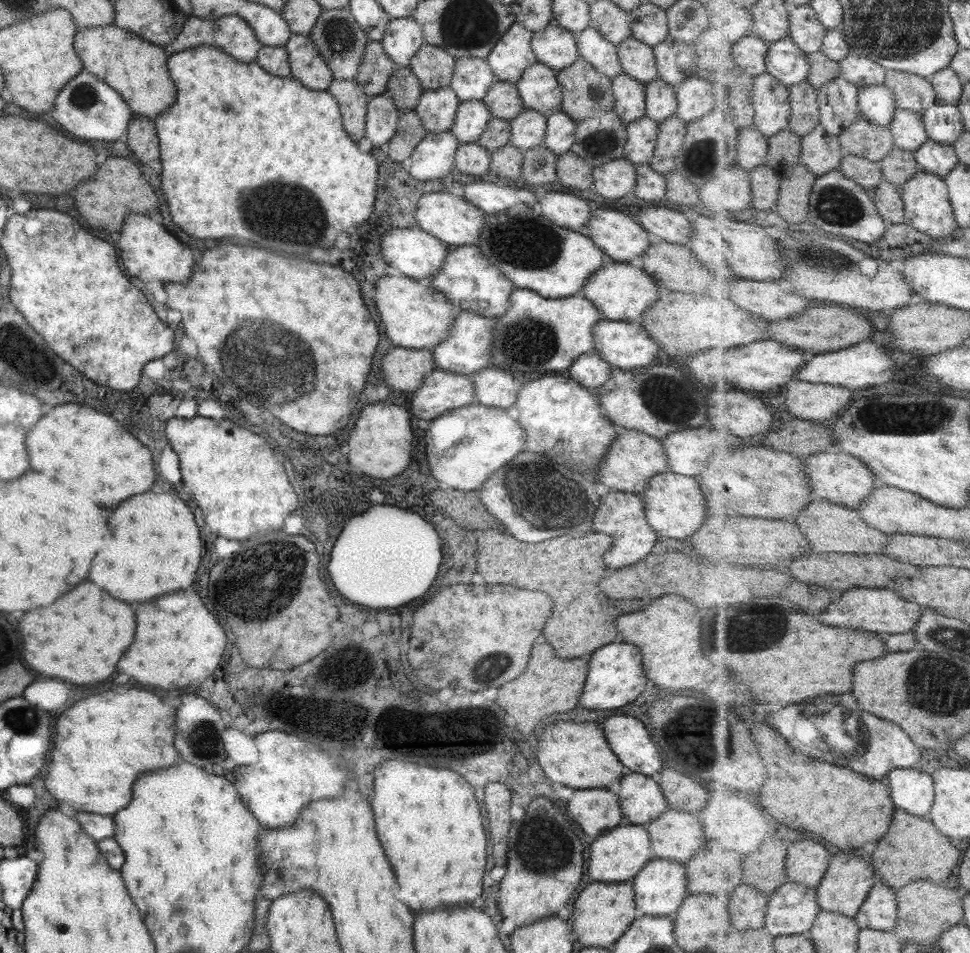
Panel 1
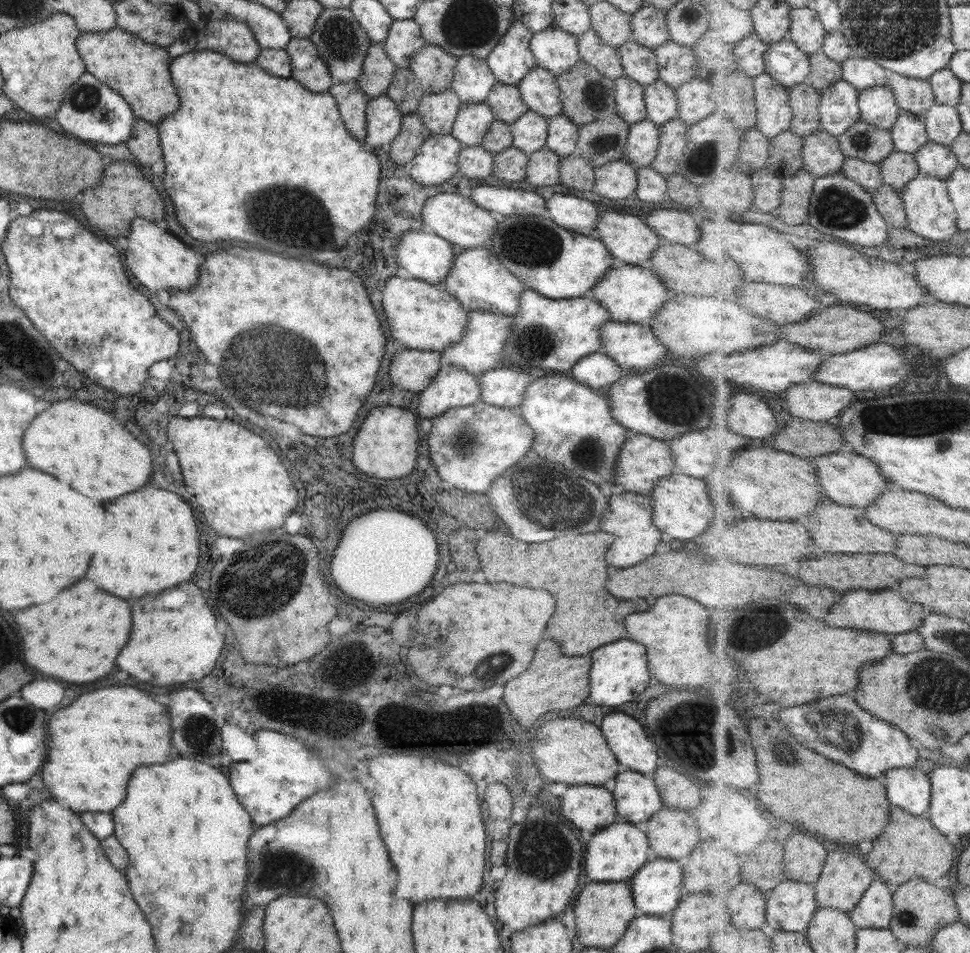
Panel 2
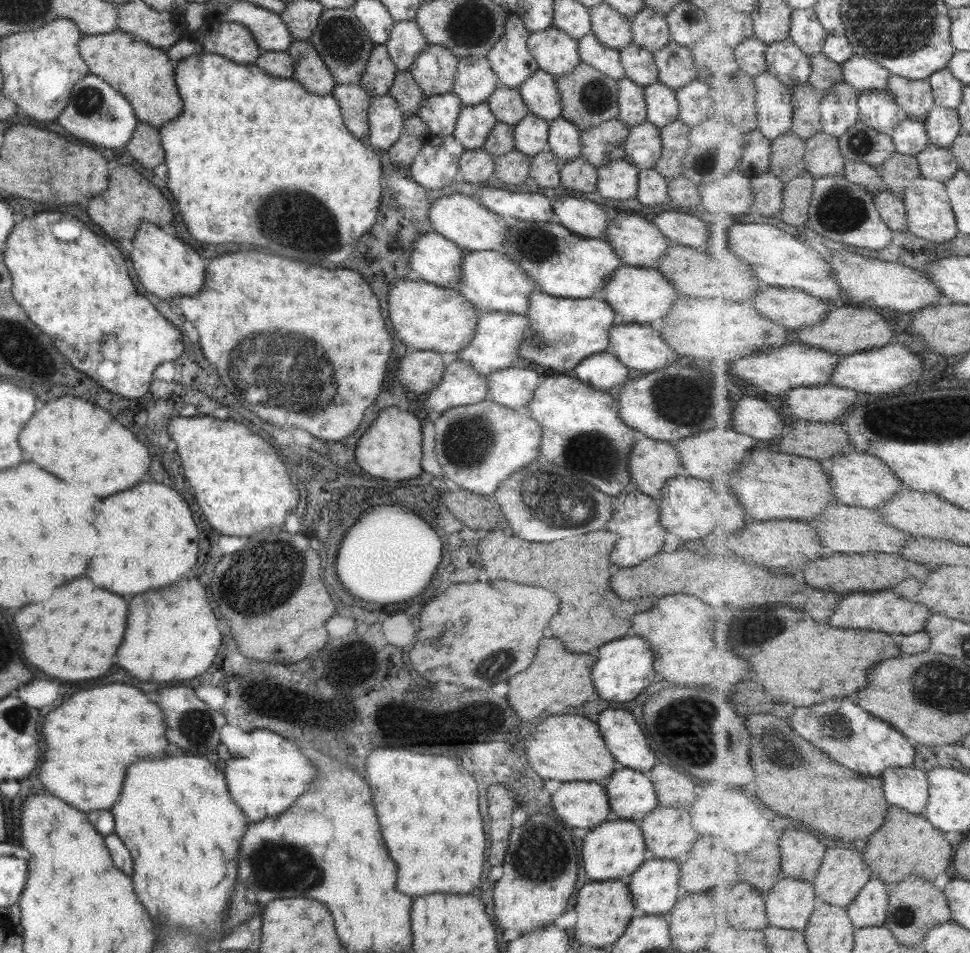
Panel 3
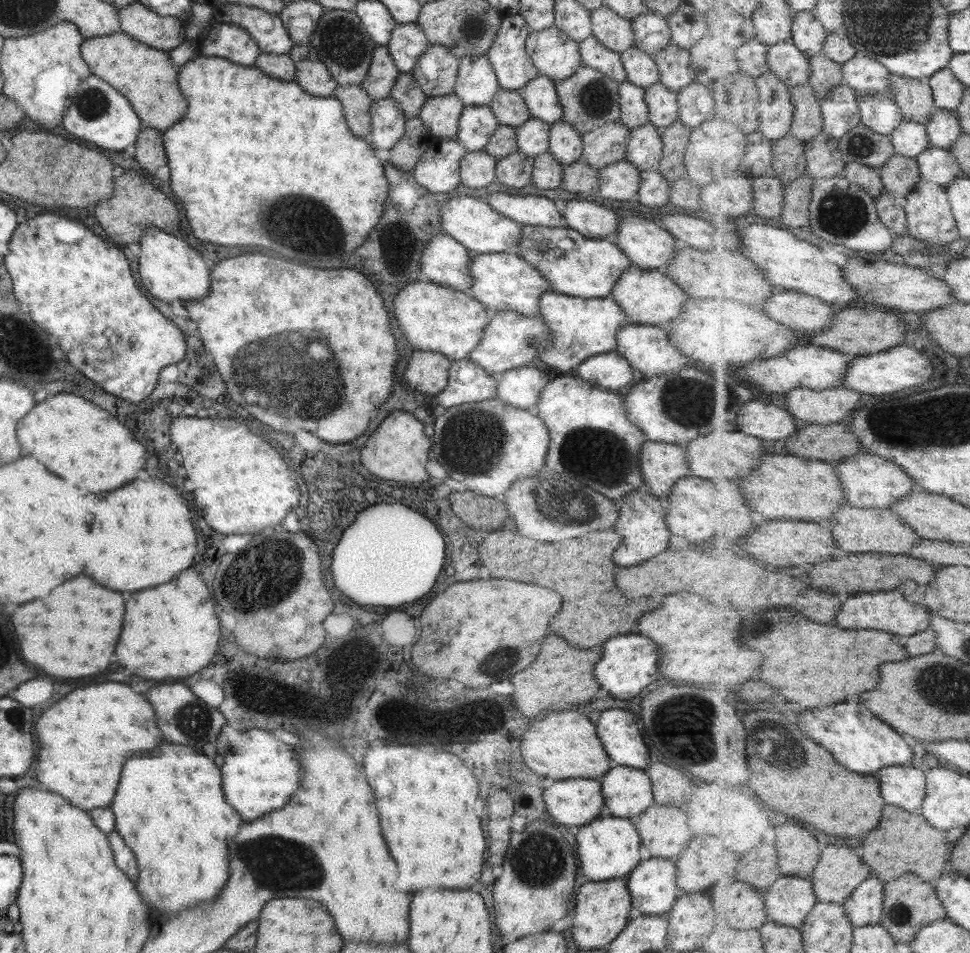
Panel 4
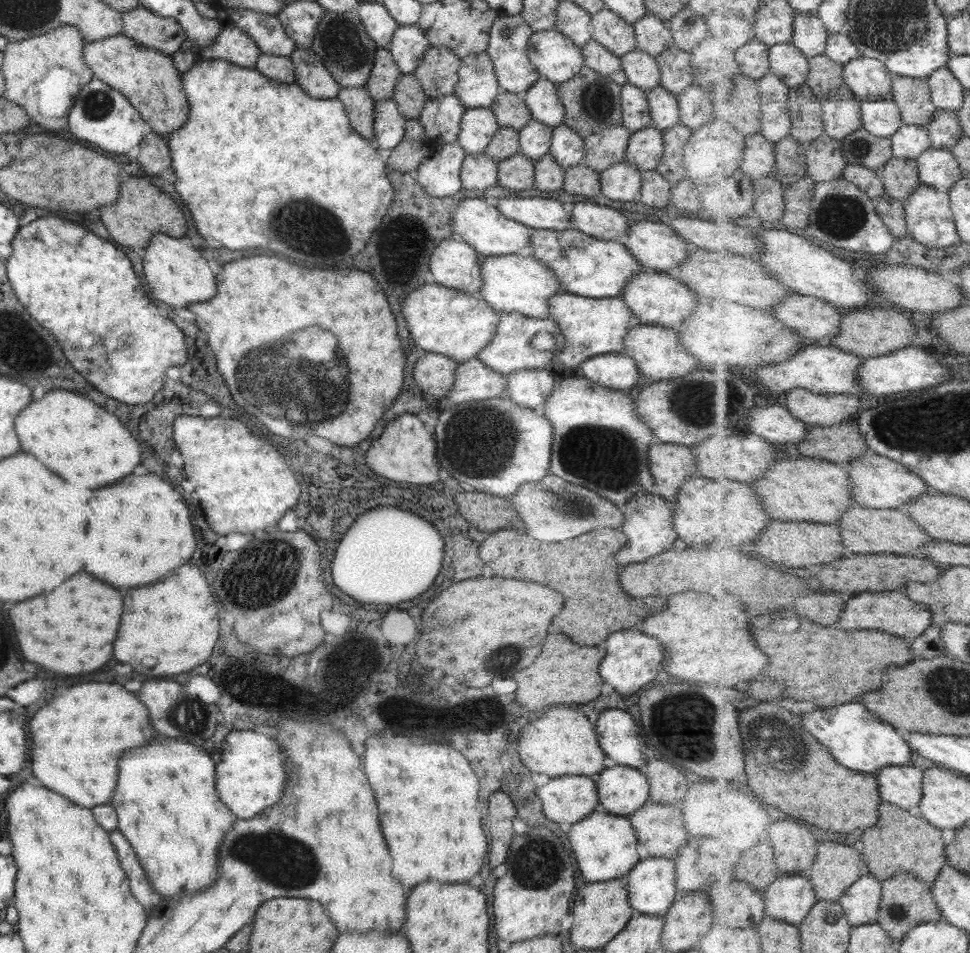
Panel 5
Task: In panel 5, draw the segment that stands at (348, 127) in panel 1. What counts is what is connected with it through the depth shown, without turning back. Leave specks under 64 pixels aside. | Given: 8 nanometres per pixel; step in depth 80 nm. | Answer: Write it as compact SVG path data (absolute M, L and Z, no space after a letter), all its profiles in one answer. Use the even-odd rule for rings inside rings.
M363 87L341 88L336 99L343 104L351 128L364 139L374 136L374 103Z

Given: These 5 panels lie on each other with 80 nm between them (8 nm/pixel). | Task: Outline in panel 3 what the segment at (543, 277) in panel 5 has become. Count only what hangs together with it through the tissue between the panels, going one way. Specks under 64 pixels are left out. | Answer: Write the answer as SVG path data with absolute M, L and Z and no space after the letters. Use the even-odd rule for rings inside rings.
M471 251L464 252L459 266L459 284L455 290L468 300L477 312L509 312L524 316L528 309L528 296L537 290L535 282L525 276L511 260L507 260L499 251Z

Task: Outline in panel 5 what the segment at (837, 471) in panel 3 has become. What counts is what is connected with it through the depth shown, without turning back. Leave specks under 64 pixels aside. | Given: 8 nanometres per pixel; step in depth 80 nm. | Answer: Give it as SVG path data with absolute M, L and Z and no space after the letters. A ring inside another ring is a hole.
M871 450L848 464L848 471L851 475L855 502L867 508L902 510L920 496L932 492L926 481L911 469L891 457Z

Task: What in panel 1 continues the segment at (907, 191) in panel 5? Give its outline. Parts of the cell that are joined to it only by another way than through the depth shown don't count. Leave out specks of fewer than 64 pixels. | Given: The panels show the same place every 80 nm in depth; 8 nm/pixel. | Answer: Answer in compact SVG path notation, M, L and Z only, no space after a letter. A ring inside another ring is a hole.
M898 147L877 163L881 166L885 180L900 188L920 170L915 153Z

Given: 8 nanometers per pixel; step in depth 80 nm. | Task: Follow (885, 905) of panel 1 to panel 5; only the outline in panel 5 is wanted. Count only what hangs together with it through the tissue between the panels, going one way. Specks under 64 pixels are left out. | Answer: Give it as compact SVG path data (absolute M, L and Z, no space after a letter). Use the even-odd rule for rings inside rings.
M873 874L862 876L838 902L846 911L846 917L853 926L877 922L882 906L882 884Z

